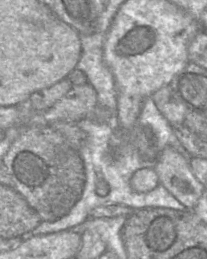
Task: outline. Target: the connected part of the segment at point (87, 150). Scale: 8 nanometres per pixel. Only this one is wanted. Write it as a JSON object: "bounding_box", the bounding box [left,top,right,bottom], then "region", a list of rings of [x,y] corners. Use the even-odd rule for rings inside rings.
{"bounding_box":[29,117,186,235],"region":[[[85,117],[77,122],[77,125],[85,133],[86,139],[79,153],[83,158],[86,183],[83,198],[75,204],[70,212],[56,221],[41,221],[41,223],[29,235],[46,235],[51,231],[69,230],[89,219],[90,212],[97,207],[124,205],[133,209],[141,208],[170,208],[186,210],[167,189],[159,184],[153,190],[146,193],[134,191],[130,185],[132,175],[143,167],[155,168],[157,160],[143,160],[134,146],[134,138],[130,138],[125,129],[116,129],[113,122],[98,122]],[[103,180],[108,184],[109,191],[100,197],[96,192],[96,183]]]}

